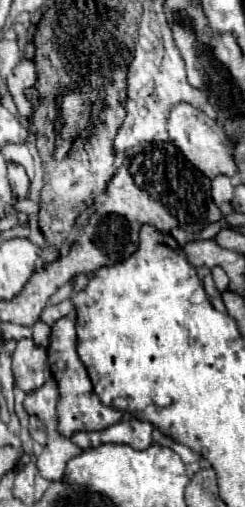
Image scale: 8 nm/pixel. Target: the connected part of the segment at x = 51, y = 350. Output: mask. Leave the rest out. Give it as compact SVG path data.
M62 318L52 326L52 336L50 336L50 346L48 346L48 358L50 358L50 368L54 374L54 380L60 390L60 400L58 400L58 432L64 438L72 438L76 432L92 432L92 430L104 430L116 422L122 420L124 412L104 406L98 396L94 396L92 382L86 374L84 364L80 362L76 354L76 330L74 322L70 318Z

